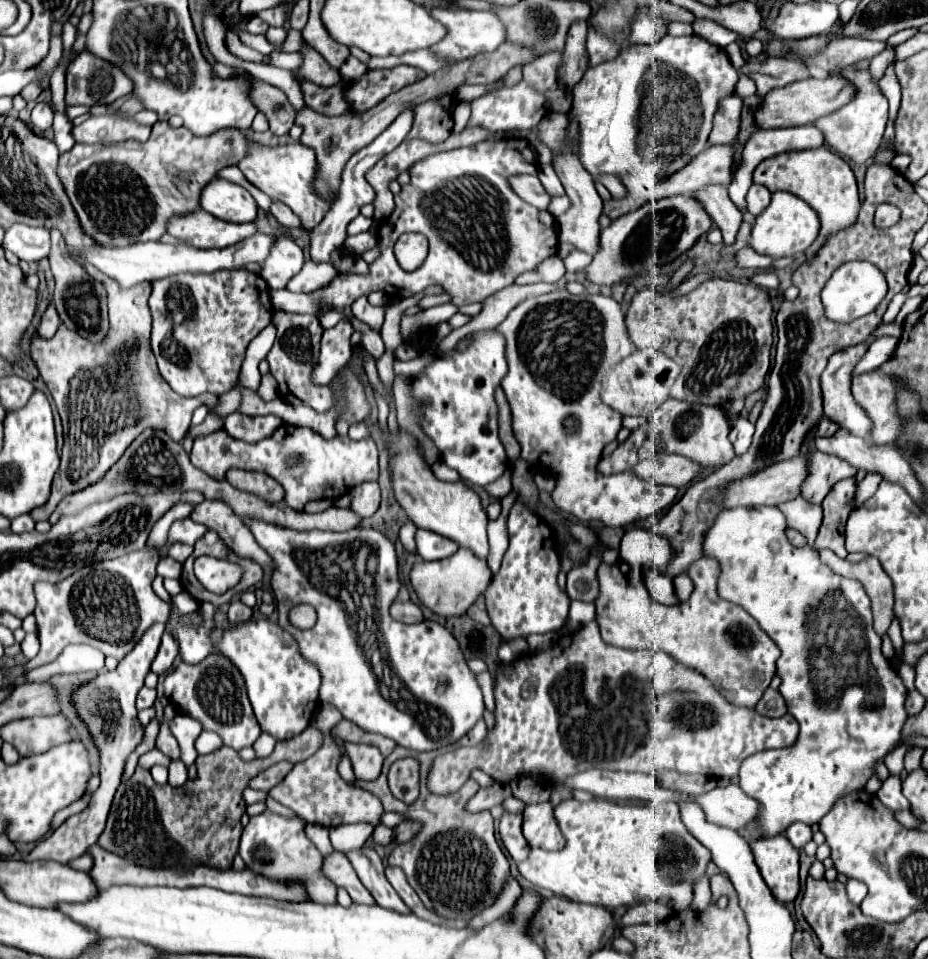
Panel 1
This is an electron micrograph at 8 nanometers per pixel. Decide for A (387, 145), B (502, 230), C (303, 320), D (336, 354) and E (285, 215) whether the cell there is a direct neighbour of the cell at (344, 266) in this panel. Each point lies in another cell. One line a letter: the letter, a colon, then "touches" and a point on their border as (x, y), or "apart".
A: touches (333, 250)
B: touches (356, 273)
C: apart
D: apart
E: apart

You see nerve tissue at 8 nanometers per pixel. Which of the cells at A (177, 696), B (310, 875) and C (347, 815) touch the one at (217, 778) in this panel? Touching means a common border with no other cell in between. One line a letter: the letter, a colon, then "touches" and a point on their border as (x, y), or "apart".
A: touches (232, 748)
B: touches (239, 840)
C: touches (319, 746)

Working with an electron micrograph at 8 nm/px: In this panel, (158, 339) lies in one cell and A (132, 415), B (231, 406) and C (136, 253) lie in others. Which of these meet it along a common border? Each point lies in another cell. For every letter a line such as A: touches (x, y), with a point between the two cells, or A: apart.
A: touches (169, 384)
B: touches (229, 390)
C: touches (197, 272)

